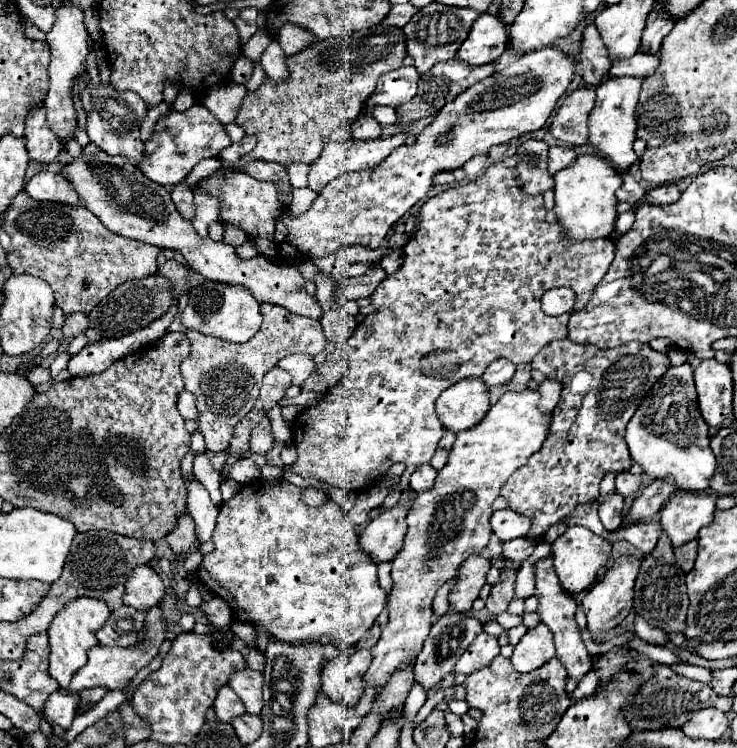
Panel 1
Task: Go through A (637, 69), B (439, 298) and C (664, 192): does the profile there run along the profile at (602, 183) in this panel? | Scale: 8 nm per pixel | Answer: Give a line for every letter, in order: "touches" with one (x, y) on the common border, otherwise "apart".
A: apart
B: touches (577, 240)
C: apart

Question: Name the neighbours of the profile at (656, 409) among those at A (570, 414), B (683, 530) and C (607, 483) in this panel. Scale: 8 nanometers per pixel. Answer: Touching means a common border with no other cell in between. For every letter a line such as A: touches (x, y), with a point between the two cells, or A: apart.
A: touches (635, 411)
B: touches (691, 492)
C: apart

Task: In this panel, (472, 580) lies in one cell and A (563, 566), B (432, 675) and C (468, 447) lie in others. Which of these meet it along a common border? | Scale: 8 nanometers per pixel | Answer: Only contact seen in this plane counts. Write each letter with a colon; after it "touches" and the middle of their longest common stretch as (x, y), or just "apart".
A: apart
B: touches (457, 611)
C: touches (465, 560)

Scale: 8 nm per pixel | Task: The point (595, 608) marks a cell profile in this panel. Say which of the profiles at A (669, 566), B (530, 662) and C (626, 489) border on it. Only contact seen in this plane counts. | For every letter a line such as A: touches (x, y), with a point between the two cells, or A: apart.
A: touches (634, 583)
B: apart
C: apart

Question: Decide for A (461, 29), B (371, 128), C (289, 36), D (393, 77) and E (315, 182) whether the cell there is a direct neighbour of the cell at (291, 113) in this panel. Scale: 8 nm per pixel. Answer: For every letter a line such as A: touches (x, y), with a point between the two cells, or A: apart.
A: touches (405, 40)
B: touches (353, 121)
C: touches (303, 49)
D: touches (379, 79)
E: touches (323, 148)

